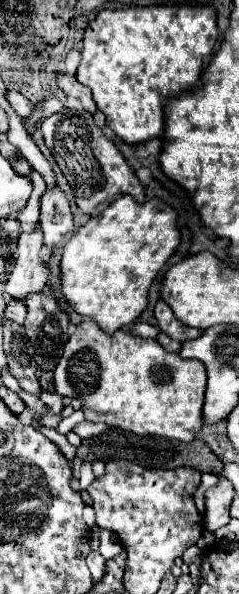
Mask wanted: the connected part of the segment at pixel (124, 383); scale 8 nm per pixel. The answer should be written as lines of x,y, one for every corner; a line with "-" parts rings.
83,321
77,325
55,369
55,391
61,397
79,399
87,421
119,427
139,437
167,437
185,443
193,441
197,431
203,427
205,387
207,375
201,361
181,359
177,353
165,351
157,341
135,337
133,333
123,329
115,331
113,337
109,337
93,321

